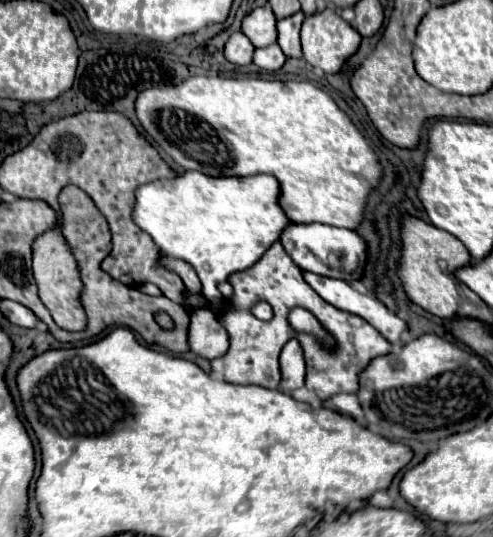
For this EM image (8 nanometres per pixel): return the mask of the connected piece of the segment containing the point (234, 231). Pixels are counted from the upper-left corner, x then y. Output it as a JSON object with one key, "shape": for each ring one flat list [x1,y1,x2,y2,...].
{"shape":[[186,171,181,176,155,180,151,184,143,184,135,190,135,204,133,204,133,222,139,230,149,234,155,246,173,258,181,258,189,262,203,286,203,296,209,302,211,310,223,310,225,298,219,294,217,284,227,280,229,274,245,270,253,266,261,254,279,240,281,230,289,224,289,218,277,204,279,184,273,176,259,174,259,176,231,176,231,178,213,178,201,172]]}

